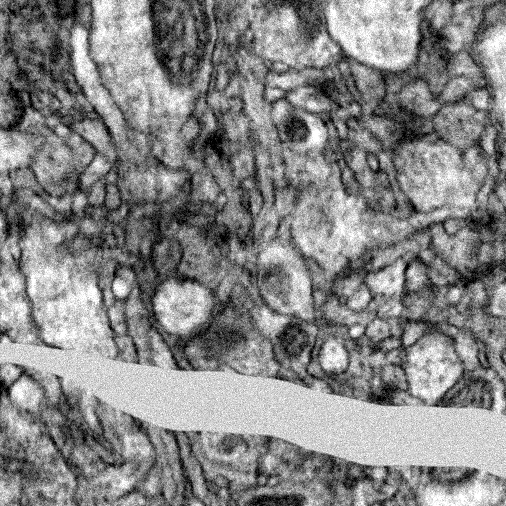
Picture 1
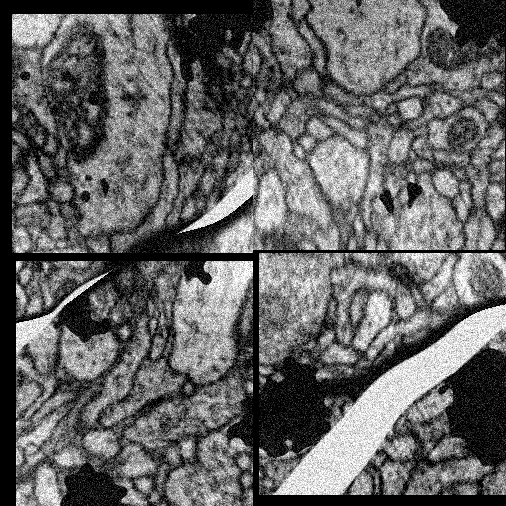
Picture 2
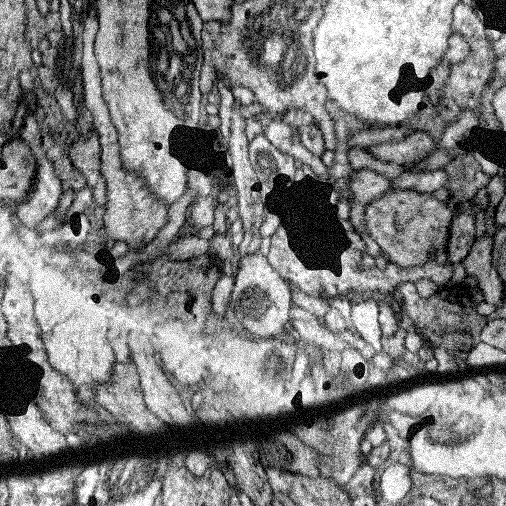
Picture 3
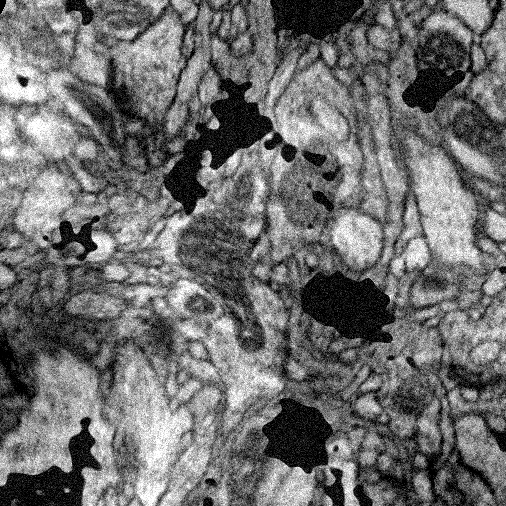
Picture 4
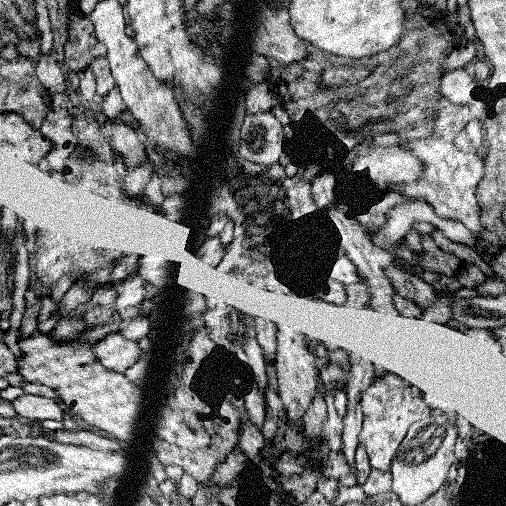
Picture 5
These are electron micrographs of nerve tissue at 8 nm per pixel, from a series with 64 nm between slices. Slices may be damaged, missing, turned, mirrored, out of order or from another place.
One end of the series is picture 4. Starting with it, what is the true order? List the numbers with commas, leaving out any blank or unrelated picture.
4, 5, 1, 3, 2

